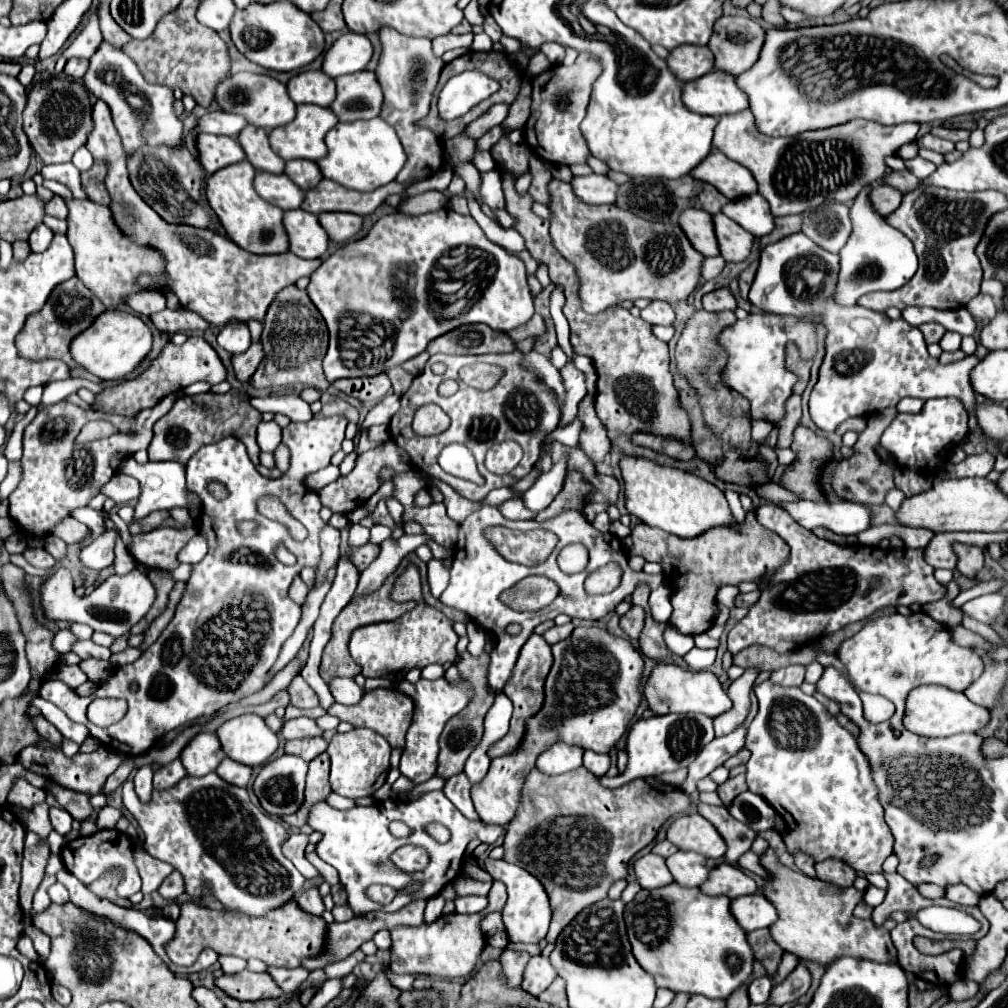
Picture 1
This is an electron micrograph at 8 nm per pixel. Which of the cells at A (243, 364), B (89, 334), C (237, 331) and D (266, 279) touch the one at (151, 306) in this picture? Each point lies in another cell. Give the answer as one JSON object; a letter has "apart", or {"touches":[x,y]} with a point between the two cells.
{"A":"apart","B":{"touches":[132,312]},"C":"apart","D":{"touches":[152,289]}}

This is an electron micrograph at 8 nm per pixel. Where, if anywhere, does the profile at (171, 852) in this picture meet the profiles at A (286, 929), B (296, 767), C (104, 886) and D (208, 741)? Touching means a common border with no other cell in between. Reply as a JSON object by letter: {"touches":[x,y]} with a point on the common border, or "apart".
{"A":{"touches":[258,915]},"B":{"touches":[269,814]},"C":"apart","D":{"touches":[200,776]}}

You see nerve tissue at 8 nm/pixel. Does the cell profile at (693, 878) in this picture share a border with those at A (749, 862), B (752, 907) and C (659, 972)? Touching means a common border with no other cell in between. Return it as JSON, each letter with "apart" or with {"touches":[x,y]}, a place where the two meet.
{"A":"apart","B":"apart","C":{"touches":[685,886]}}

